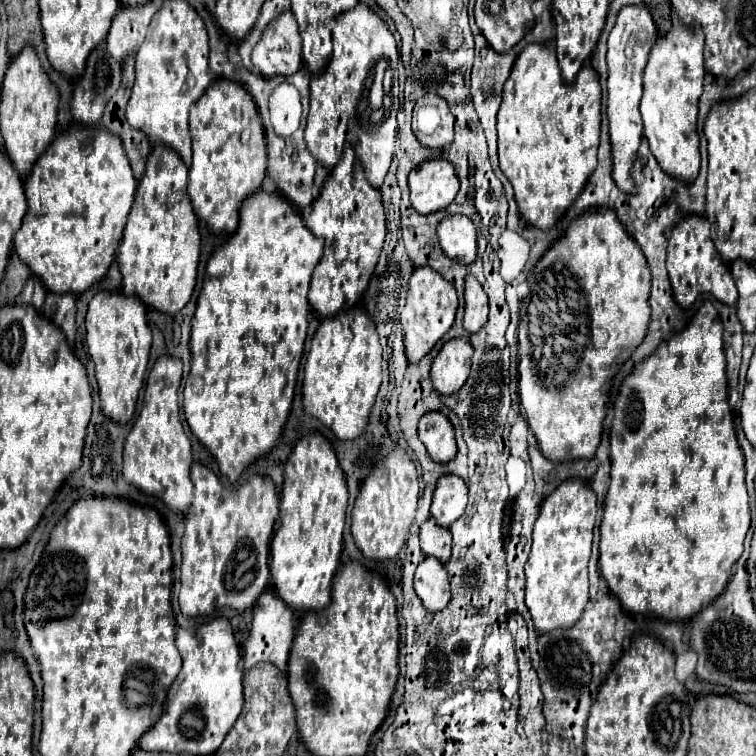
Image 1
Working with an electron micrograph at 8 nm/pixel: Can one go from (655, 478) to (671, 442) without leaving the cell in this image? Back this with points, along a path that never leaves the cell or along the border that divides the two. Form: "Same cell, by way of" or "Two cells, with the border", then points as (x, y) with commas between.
Same cell, by way of (647, 455)

